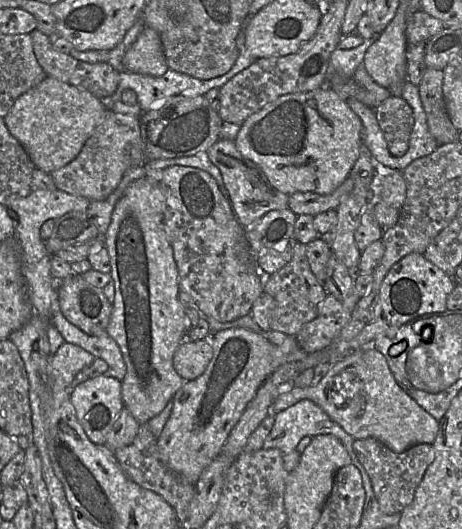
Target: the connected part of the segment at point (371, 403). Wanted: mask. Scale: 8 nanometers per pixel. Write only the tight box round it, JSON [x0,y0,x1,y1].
[269,347,439,453]

